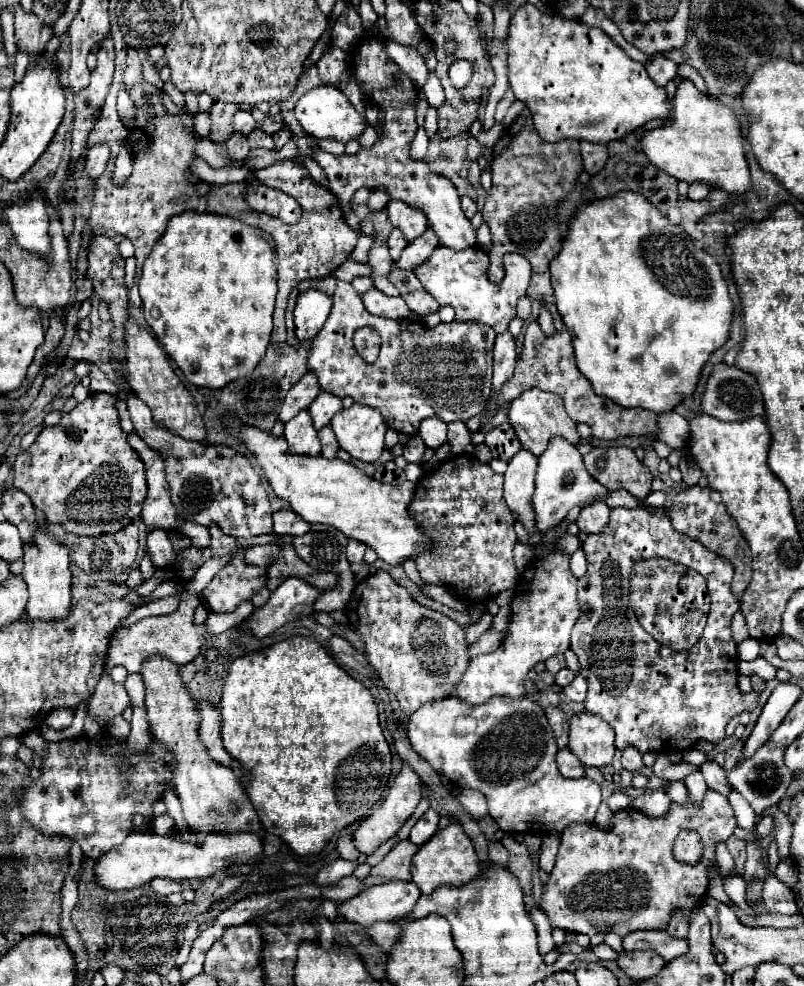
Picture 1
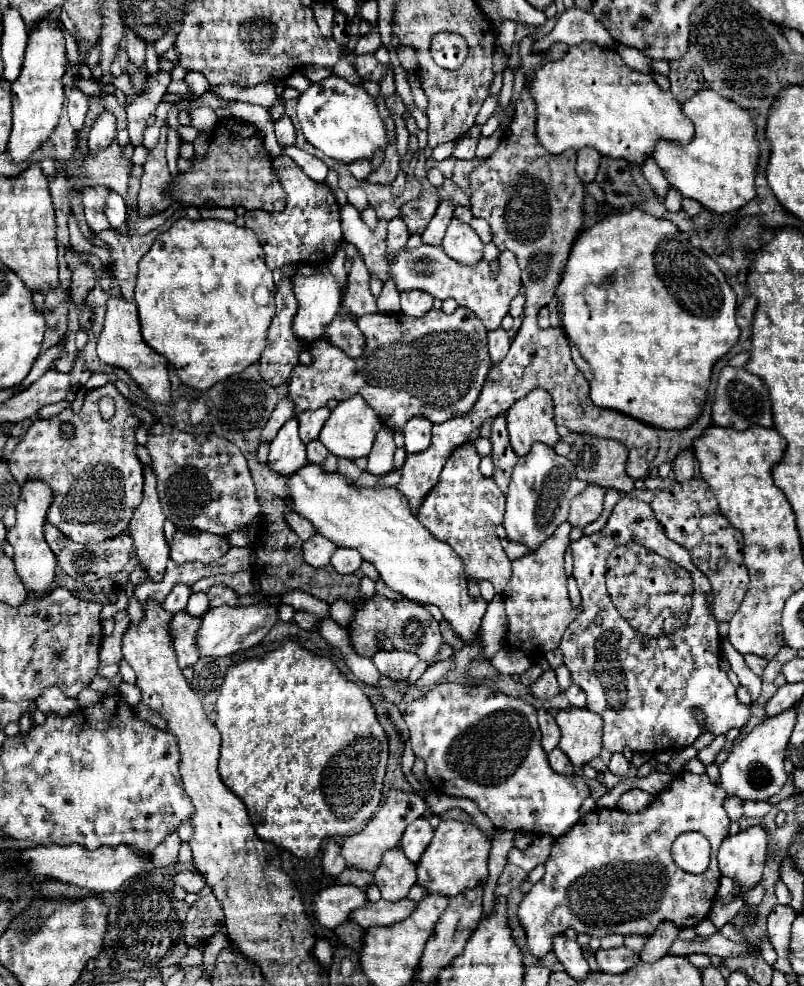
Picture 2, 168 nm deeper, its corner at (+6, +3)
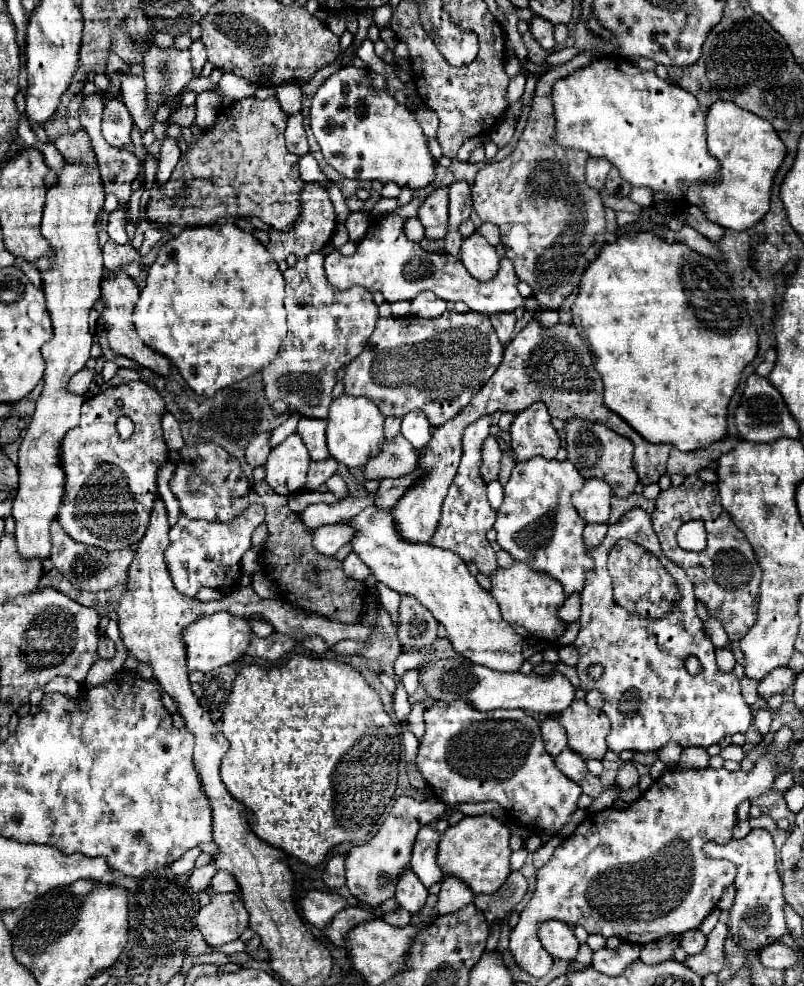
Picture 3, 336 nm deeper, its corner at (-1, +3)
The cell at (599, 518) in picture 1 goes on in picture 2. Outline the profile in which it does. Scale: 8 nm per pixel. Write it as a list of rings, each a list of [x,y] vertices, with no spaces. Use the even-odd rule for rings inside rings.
[[[588,484],[586,490],[572,500],[568,522],[574,528],[584,528],[586,524],[598,520],[598,516],[602,514],[602,500],[604,500],[604,488]]]

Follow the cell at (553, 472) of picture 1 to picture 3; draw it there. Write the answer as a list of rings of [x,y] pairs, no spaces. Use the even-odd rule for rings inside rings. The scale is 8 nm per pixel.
[[[533,458],[531,462],[517,462],[505,486],[505,500],[499,508],[499,514],[493,526],[493,530],[497,532],[497,544],[501,546],[501,550],[509,552],[515,562],[523,562],[531,570],[543,572],[555,578],[557,582],[561,582],[565,598],[569,598],[575,592],[583,592],[585,574],[595,566],[583,542],[583,528],[587,522],[583,522],[583,518],[577,514],[577,510],[571,504],[571,494],[581,490],[583,482],[585,478],[581,478],[581,474],[575,470],[575,466],[569,460],[557,462],[557,460]]]

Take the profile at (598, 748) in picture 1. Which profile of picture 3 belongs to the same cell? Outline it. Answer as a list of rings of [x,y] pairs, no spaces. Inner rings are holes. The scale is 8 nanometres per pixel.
[[[575,700],[559,714],[557,720],[567,732],[571,750],[575,750],[585,760],[603,760],[609,734],[609,718],[603,714],[603,710],[589,708],[585,700]]]

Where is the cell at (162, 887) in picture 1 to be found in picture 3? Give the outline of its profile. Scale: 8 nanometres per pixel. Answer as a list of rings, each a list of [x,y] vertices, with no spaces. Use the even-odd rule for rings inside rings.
[[[217,872],[215,878],[211,880],[211,888],[215,892],[239,892],[239,886],[233,878],[233,874],[227,874],[227,872]]]

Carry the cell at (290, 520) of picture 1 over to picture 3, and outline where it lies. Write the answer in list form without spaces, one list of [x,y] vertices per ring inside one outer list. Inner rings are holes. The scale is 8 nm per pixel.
[[[331,524],[313,530],[313,546],[325,556],[333,556],[341,546],[349,544],[355,536],[355,528],[349,524]]]

